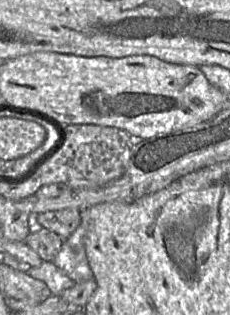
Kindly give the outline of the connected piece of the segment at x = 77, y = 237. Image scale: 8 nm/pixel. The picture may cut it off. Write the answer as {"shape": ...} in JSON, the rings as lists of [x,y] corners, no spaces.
{"shape":[[[82,214],[82,223],[69,238],[63,240],[59,253],[52,261],[75,283],[93,278],[84,246],[85,234],[84,215]]]}

